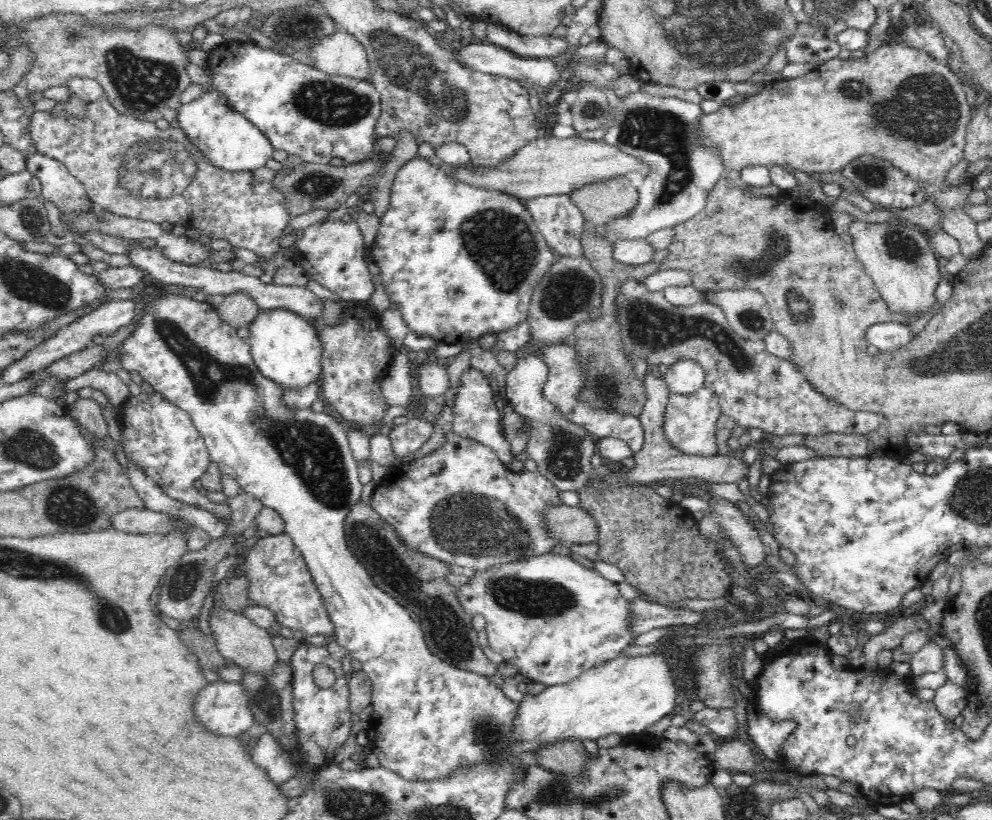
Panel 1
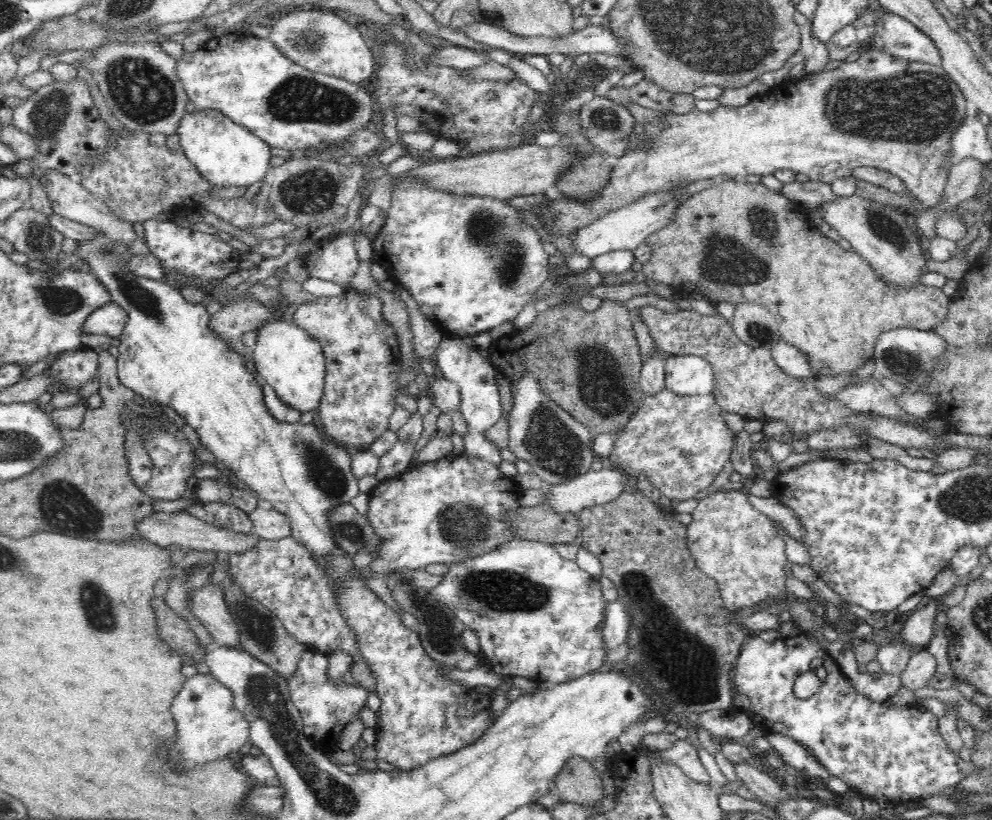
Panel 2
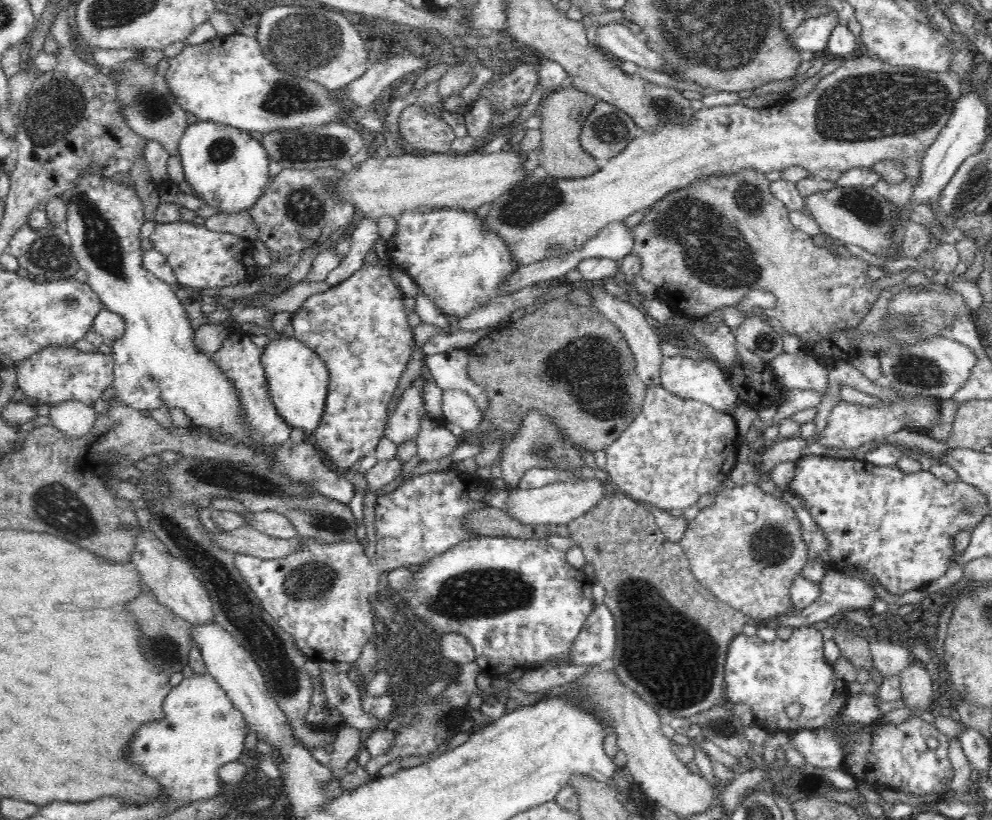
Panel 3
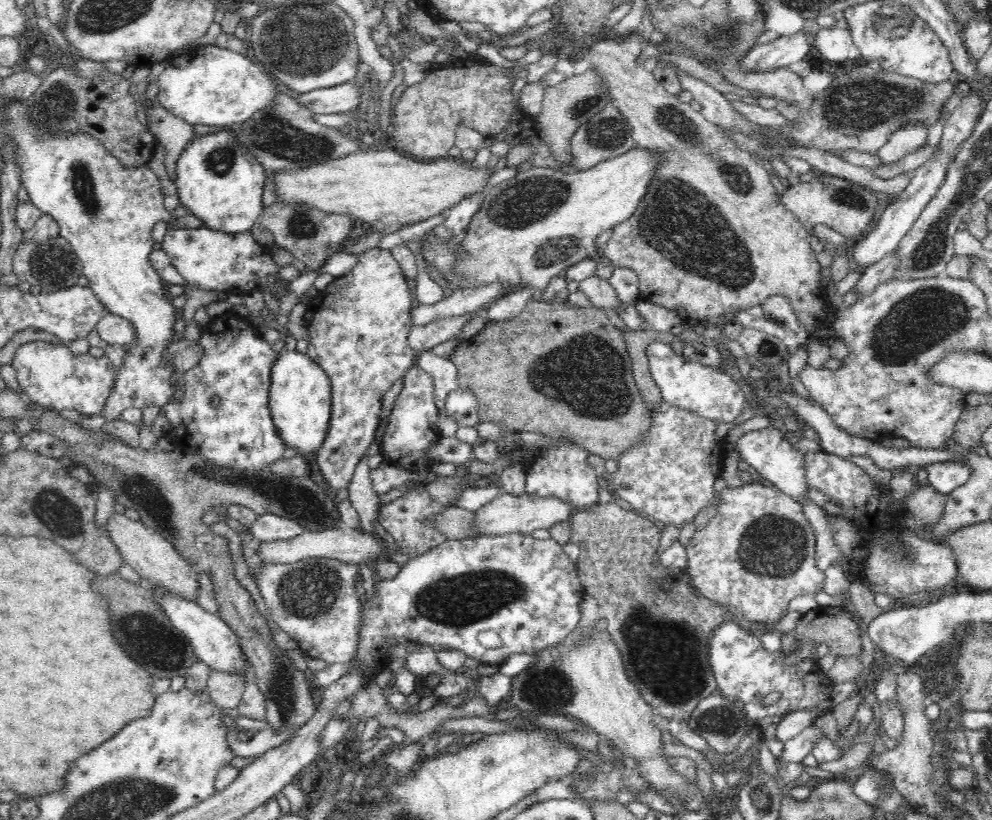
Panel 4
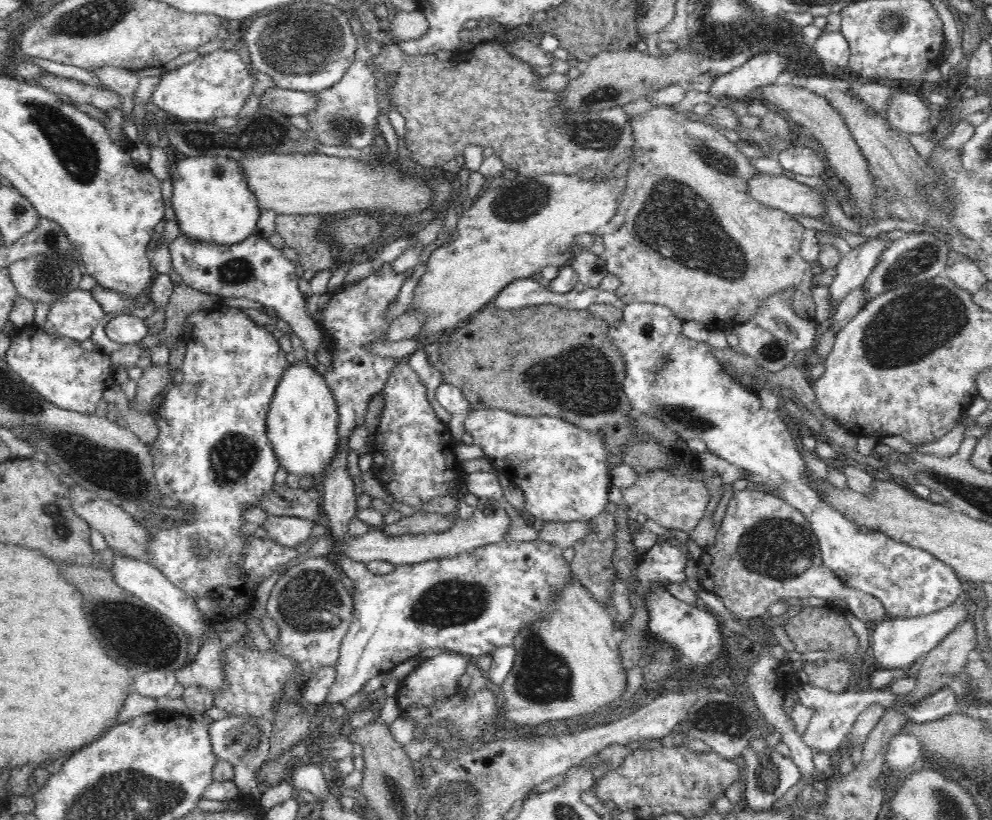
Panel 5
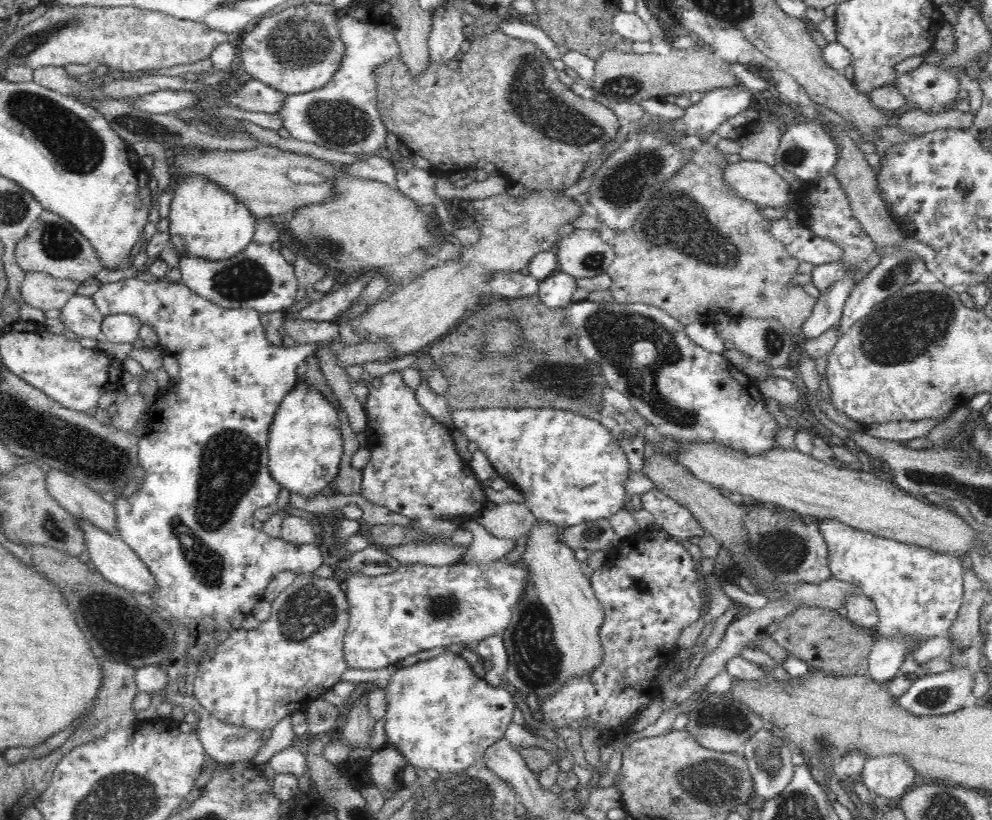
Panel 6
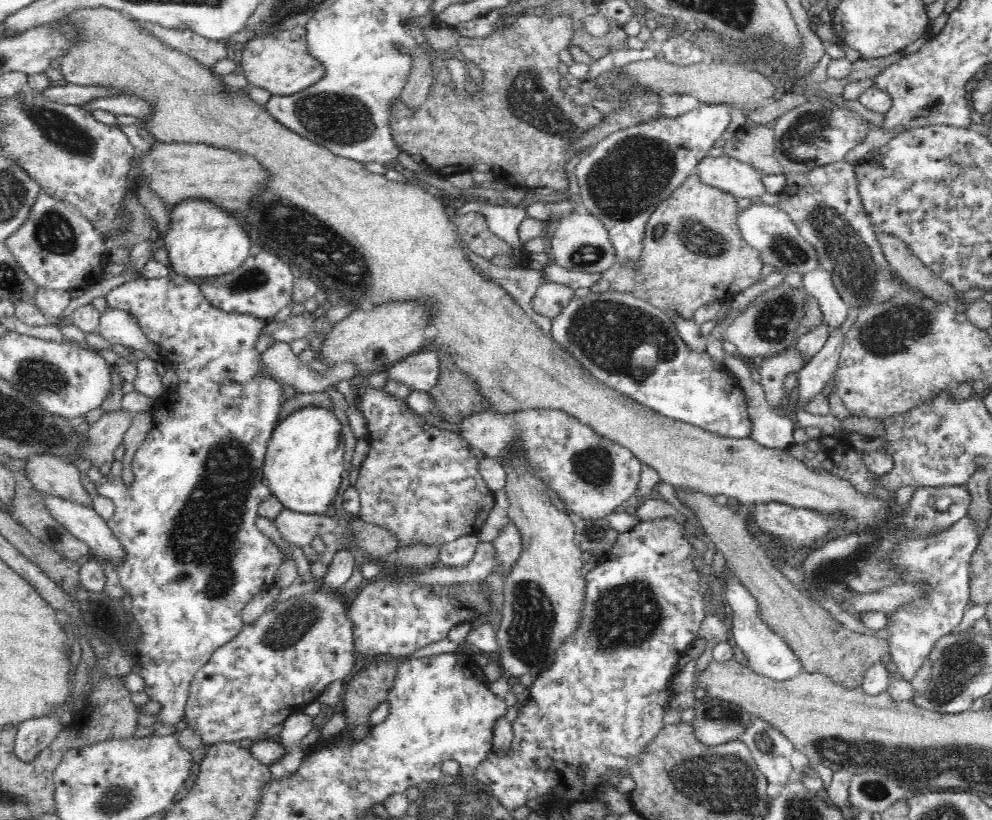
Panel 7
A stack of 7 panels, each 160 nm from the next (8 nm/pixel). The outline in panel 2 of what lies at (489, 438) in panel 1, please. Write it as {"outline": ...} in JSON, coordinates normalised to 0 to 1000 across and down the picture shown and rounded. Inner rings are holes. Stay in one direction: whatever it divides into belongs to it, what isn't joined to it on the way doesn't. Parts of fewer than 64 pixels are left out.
{"outline":[[[449,411],[439,434],[441,457],[462,468],[466,477],[465,504],[473,522],[467,532],[468,552],[476,559],[484,559],[495,566],[504,567],[506,563],[504,549],[488,533],[488,527],[498,520],[506,507],[502,468],[499,466],[500,452],[481,424],[468,420],[464,411]]]}

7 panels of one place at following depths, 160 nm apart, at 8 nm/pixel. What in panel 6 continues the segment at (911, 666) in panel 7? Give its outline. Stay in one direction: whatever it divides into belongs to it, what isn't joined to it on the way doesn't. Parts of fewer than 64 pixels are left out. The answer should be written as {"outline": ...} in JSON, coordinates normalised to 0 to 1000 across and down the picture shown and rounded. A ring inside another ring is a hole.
{"outline":[[[823,635],[835,665],[838,700],[867,715],[869,723],[882,734],[886,757],[880,771],[887,779],[911,782],[911,806],[921,805],[922,794],[938,778],[957,771],[972,727],[974,685],[970,679],[863,646],[845,635]]]}

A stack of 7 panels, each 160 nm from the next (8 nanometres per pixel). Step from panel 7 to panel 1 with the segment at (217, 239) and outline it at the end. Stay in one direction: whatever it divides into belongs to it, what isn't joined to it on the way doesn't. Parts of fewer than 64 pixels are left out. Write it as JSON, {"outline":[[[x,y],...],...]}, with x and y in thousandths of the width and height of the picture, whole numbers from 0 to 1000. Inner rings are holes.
{"outline":[[[204,113],[202,118],[180,132],[178,146],[190,172],[210,191],[210,196],[228,210],[256,210],[274,193],[277,180],[270,167],[237,134],[220,113]]]}

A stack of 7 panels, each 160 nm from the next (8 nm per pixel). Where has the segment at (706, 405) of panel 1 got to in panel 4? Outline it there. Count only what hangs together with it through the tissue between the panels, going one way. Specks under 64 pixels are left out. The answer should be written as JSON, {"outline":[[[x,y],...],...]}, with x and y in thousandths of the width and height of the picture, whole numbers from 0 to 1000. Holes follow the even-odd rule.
{"outline":[[[671,489],[665,493],[662,501],[656,506],[654,529],[650,532],[649,541],[625,556],[624,572],[618,583],[619,594],[625,609],[637,615],[643,627],[656,632],[665,641],[698,638],[708,620],[723,613],[720,600],[720,585],[725,582],[728,571],[730,551],[726,538],[720,535],[722,516],[702,506],[694,500],[673,494]]]}

